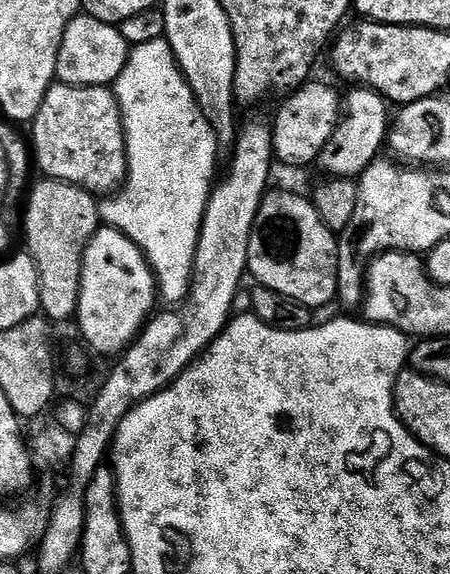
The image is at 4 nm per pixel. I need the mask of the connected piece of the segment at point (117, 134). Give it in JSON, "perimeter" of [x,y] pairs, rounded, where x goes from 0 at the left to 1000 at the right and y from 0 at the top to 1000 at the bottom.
{"perimeter":[[[118,146],[67,225],[67,254],[84,296],[89,287],[91,305],[180,324],[213,341],[247,340],[284,308],[276,204],[267,200],[267,176],[238,150]]]}

